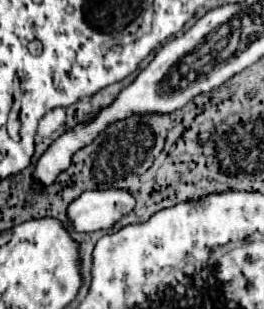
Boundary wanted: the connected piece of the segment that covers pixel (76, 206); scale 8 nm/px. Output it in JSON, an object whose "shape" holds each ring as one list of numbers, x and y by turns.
{"shape":[[125,189,85,191,67,207,67,217,75,231,111,229,119,219,135,211,135,201]]}

